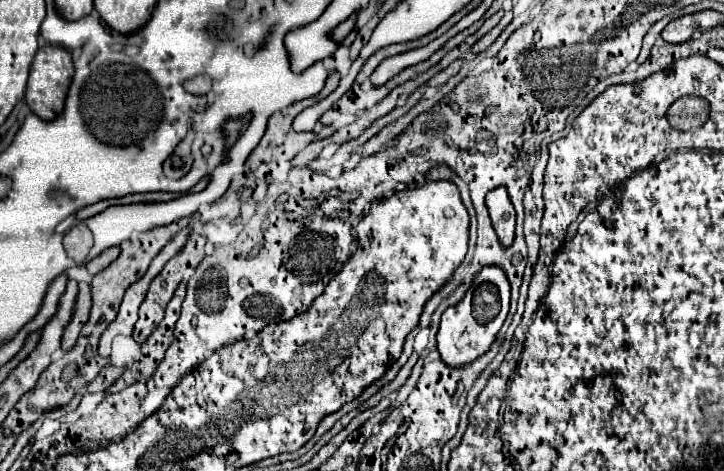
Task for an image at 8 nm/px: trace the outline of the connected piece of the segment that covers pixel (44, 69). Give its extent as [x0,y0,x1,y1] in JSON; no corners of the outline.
[25,45,73,121]

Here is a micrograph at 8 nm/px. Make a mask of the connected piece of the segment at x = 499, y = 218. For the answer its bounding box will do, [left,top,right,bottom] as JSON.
[487,187,515,247]

